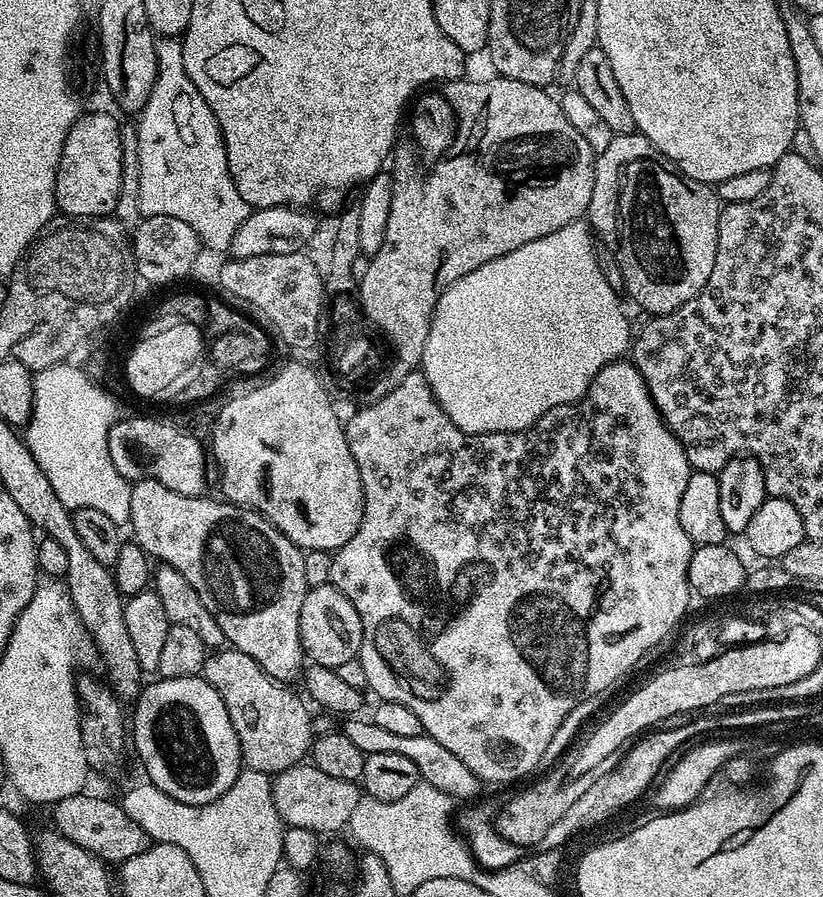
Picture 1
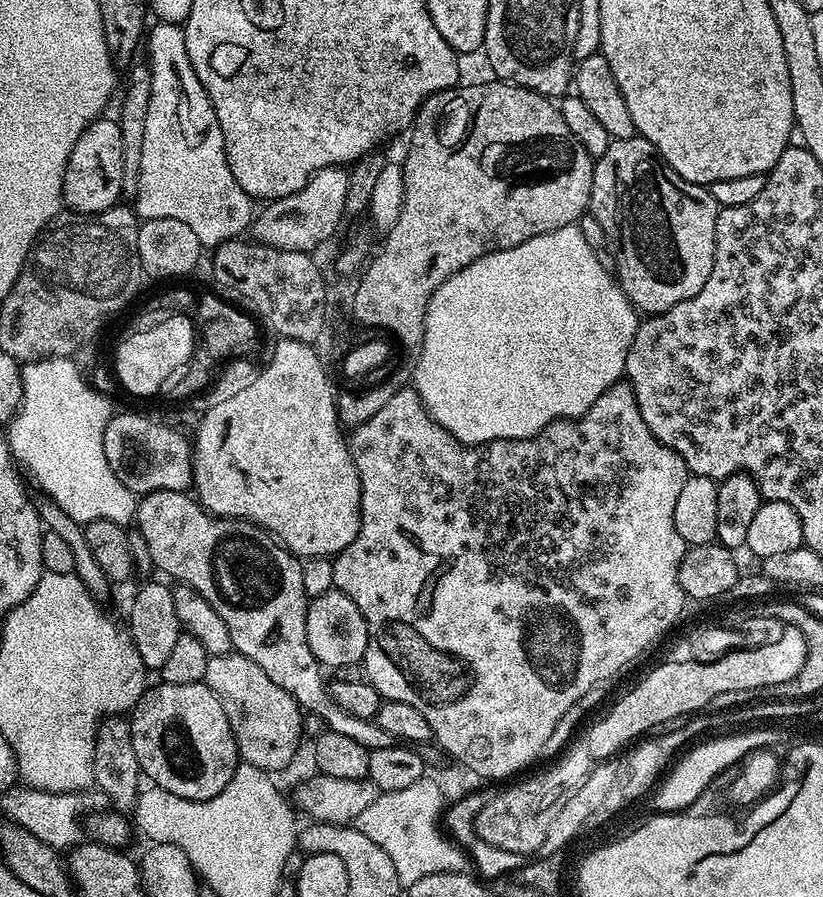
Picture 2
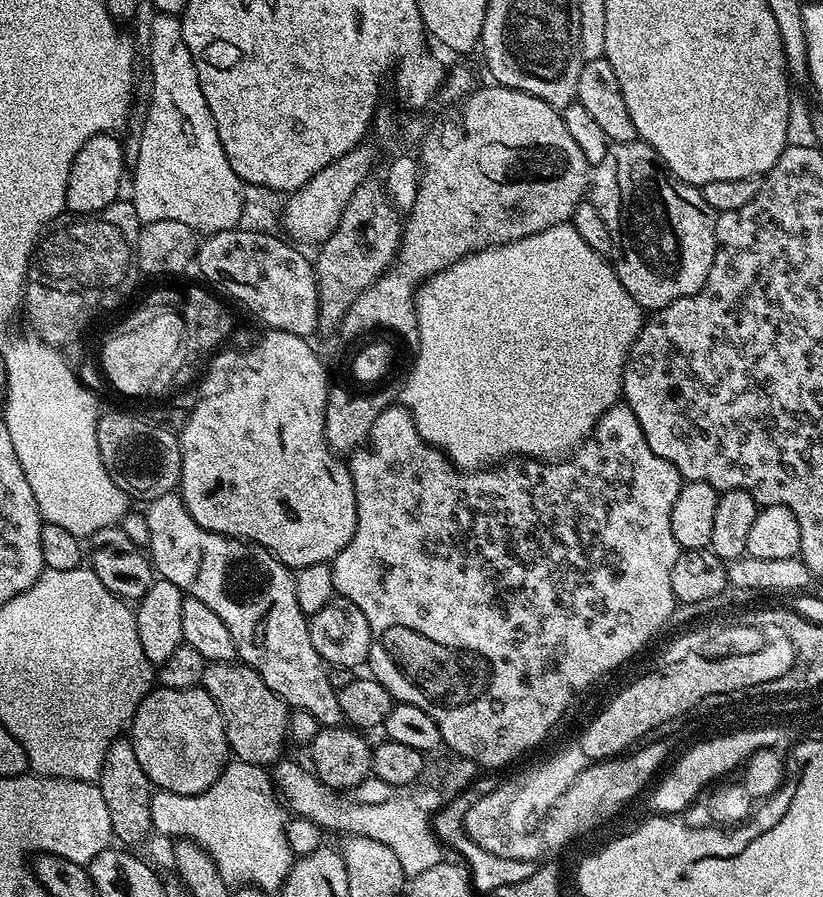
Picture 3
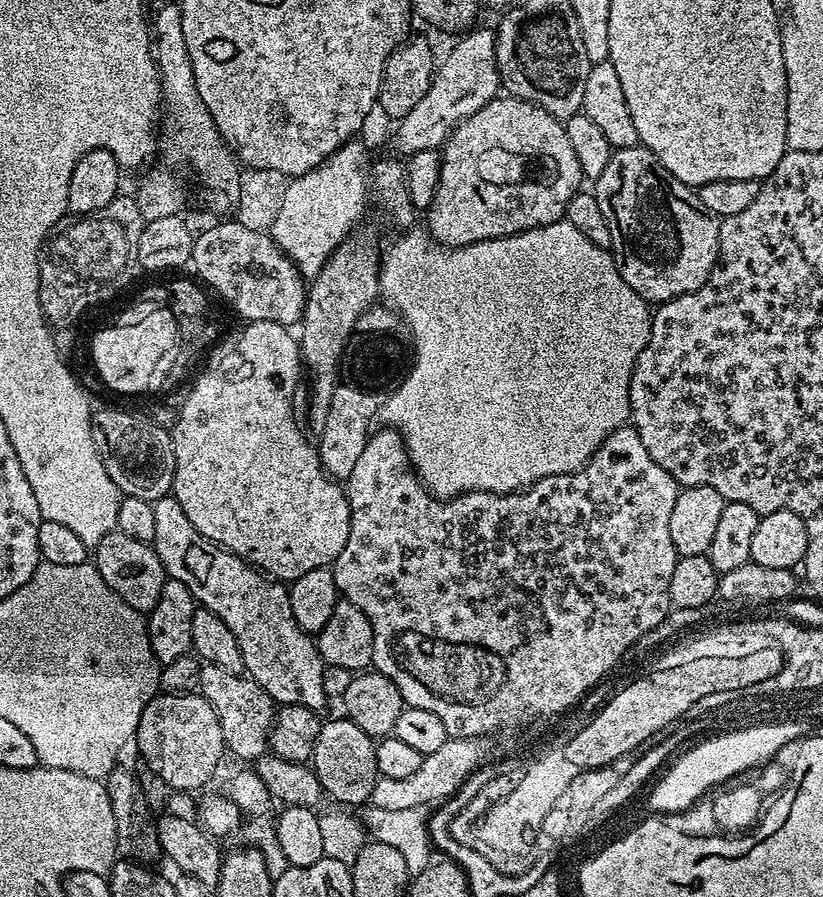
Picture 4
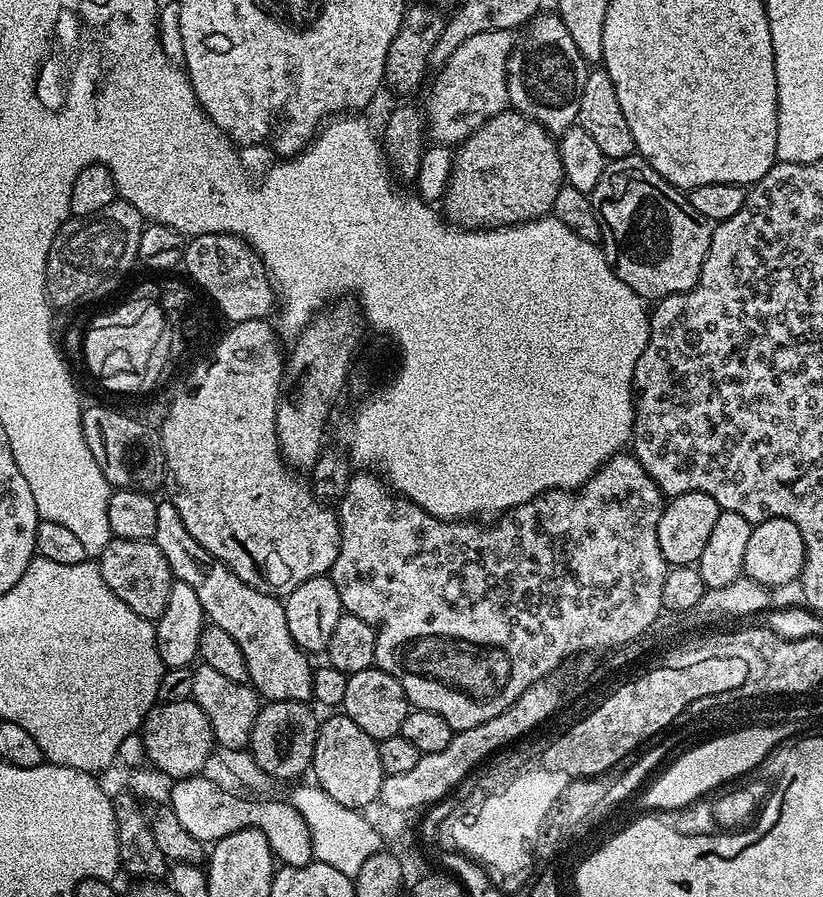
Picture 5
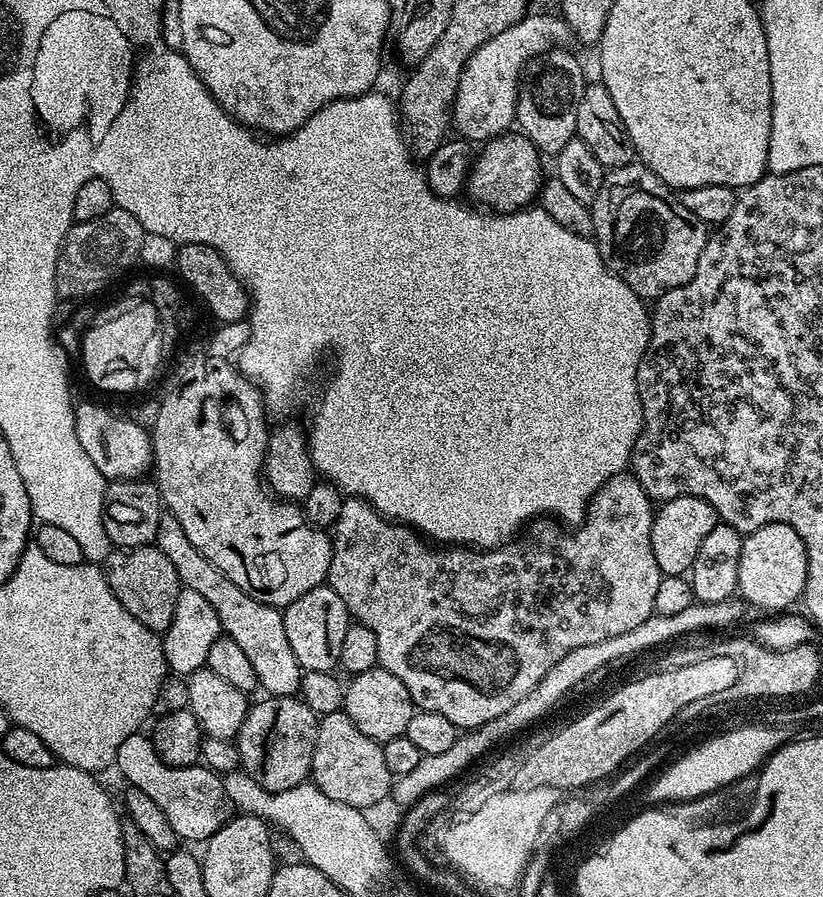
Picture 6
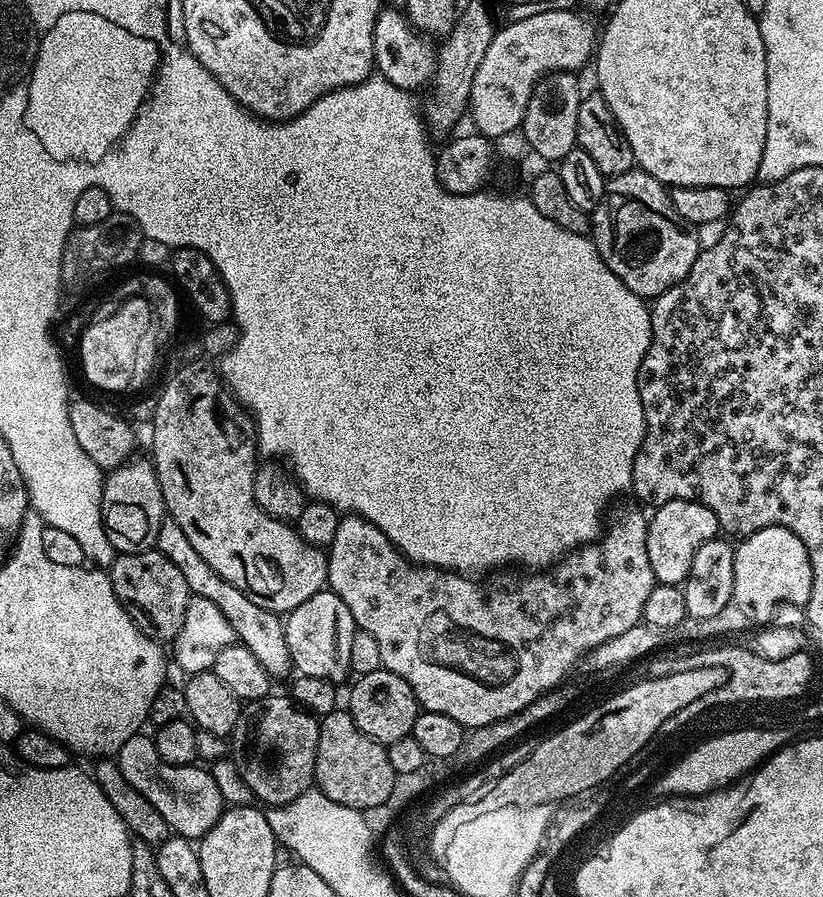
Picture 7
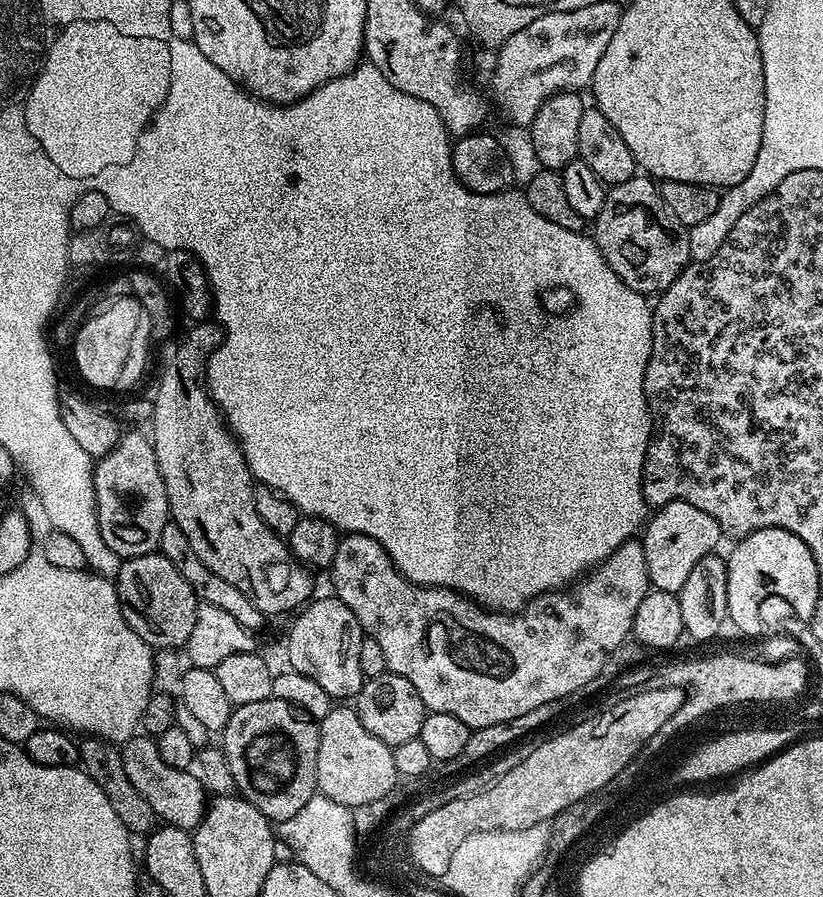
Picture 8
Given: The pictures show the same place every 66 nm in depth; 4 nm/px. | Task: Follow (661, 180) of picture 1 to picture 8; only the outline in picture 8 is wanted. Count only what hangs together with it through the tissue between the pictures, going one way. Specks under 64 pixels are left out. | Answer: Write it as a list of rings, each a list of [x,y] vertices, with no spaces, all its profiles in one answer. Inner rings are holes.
[[[644,174],[631,176],[626,182],[611,185],[604,193],[602,210],[594,221],[594,239],[606,258],[610,270],[630,286],[630,290],[645,294],[665,292],[680,276],[680,271],[690,263],[690,246],[688,245],[688,229],[679,224],[669,212],[666,202],[662,202],[657,181]]]

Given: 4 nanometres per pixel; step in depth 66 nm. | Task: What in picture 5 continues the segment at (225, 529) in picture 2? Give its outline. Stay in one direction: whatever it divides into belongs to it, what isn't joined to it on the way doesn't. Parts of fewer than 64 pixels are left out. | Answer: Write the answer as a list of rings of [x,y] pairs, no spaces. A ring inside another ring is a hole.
[[[175,514],[157,515],[154,539],[162,554],[166,554],[166,562],[170,562],[173,577],[186,582],[186,586],[194,586],[194,594],[198,594],[198,602],[202,602],[205,617],[220,625],[230,638],[234,638],[234,642],[238,642],[246,658],[251,687],[268,702],[311,701],[314,664],[308,661],[311,659],[298,647],[294,638],[290,638],[283,603],[277,597],[246,587],[187,532]]]

